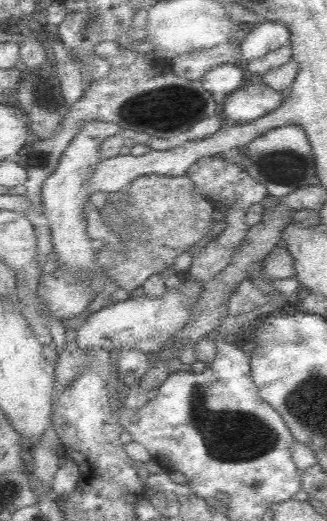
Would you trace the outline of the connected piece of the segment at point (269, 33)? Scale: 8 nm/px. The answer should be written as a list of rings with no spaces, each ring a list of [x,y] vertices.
[[[265,20],[255,25],[239,42],[240,58],[249,62],[290,42],[289,27],[284,22]]]

